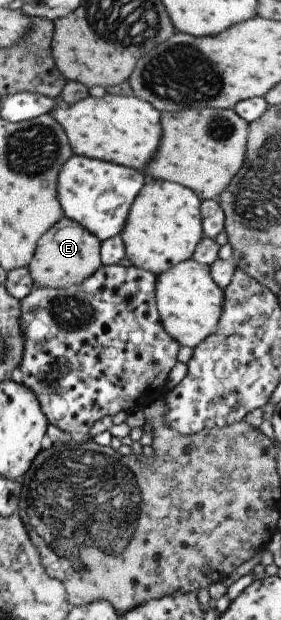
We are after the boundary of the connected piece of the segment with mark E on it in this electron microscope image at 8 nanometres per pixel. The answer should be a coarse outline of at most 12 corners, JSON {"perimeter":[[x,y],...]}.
{"perimeter":[[62,217],[39,237],[35,286],[78,285],[102,265],[101,242]]}

